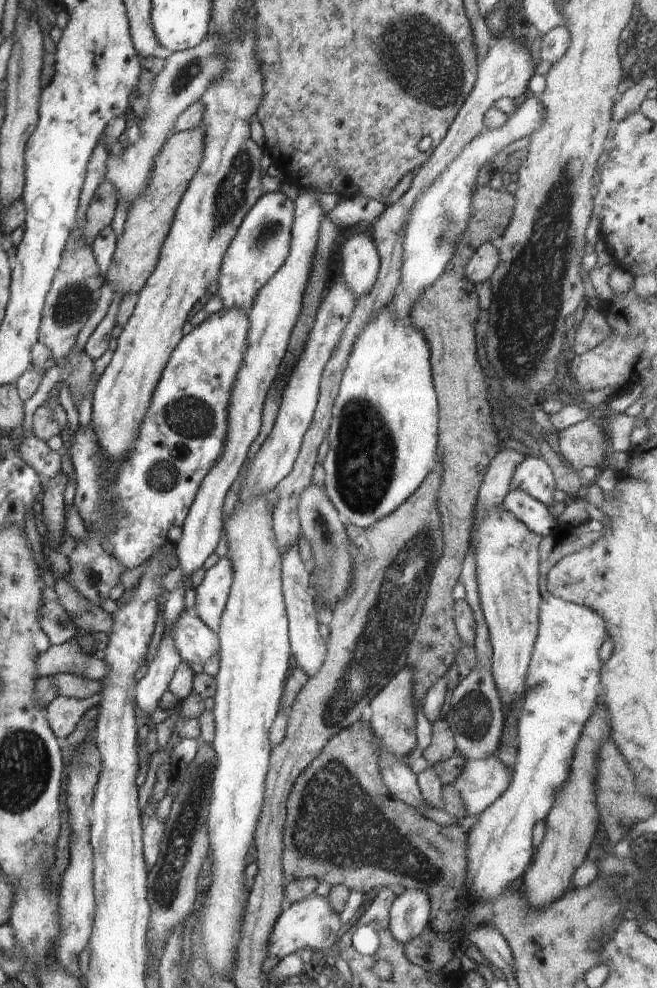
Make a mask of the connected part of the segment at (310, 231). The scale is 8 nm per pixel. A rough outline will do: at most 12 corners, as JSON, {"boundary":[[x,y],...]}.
{"boundary":[[299,188],[289,256],[256,294],[222,459],[175,545],[189,582],[214,553],[224,500],[261,430],[303,308],[325,216]]}

